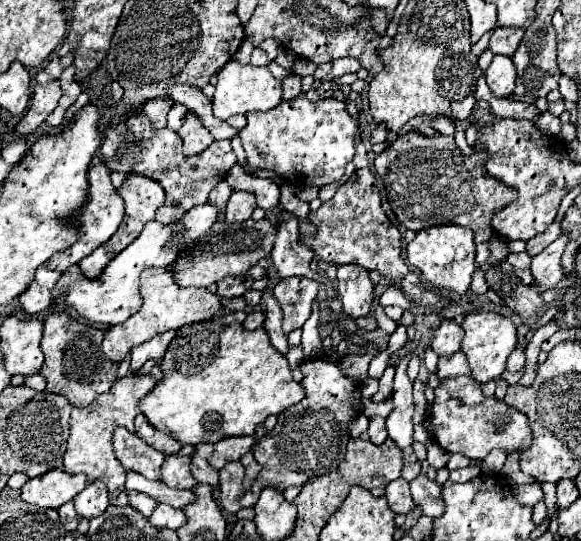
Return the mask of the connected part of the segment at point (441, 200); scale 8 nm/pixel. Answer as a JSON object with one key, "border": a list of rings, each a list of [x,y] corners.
{"border":[[[408,131],[376,155],[374,167],[384,181],[392,211],[406,229],[420,231],[424,227],[452,223],[470,227],[476,243],[482,243],[494,233],[490,223],[494,213],[502,211],[518,197],[516,189],[506,187],[502,181],[486,173],[486,161],[488,155],[482,149],[480,153],[472,151],[472,155],[462,155],[454,137],[440,133],[428,137],[418,131]]]}

